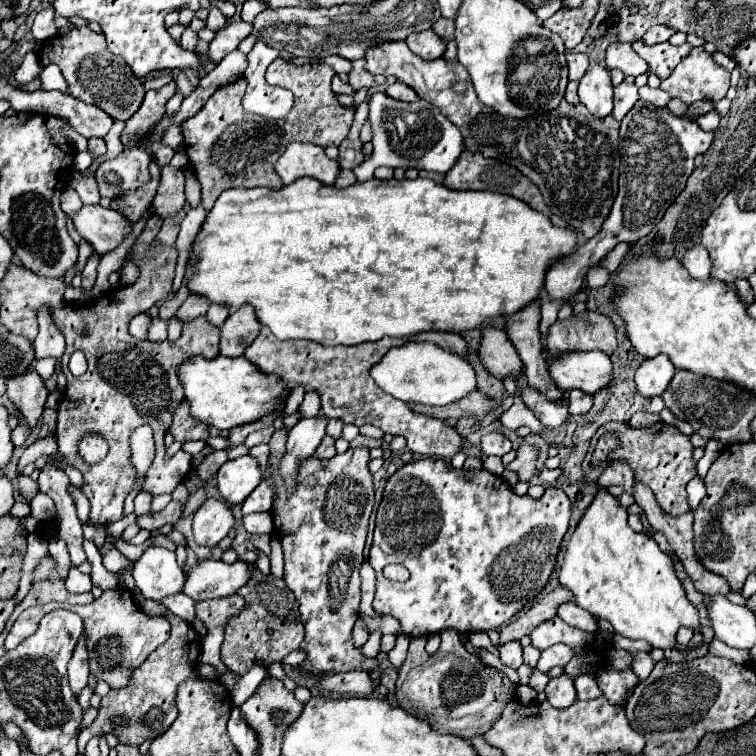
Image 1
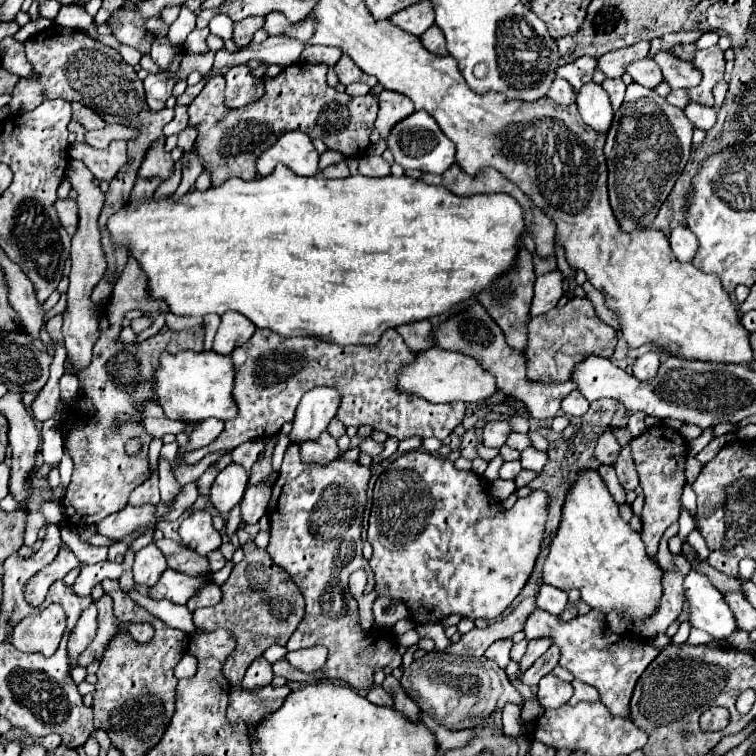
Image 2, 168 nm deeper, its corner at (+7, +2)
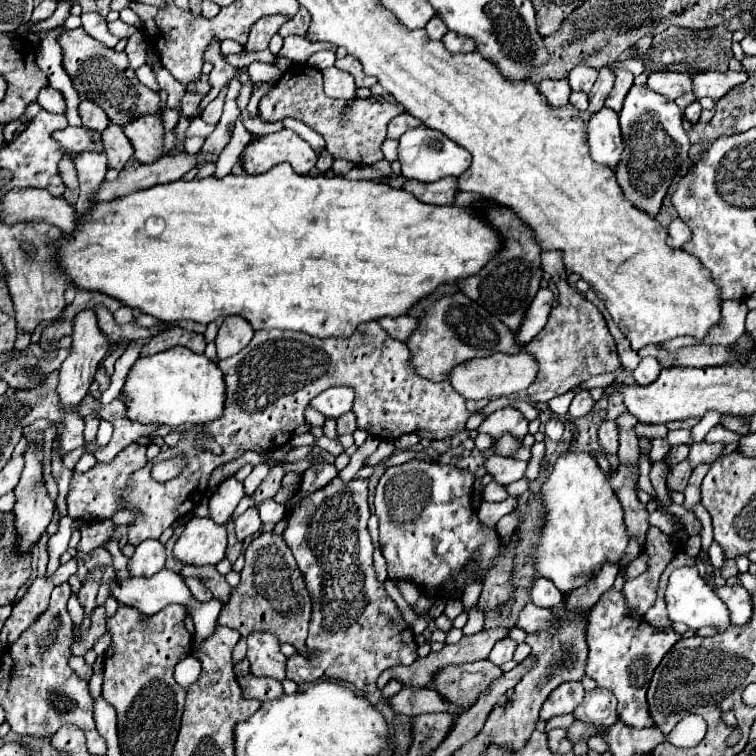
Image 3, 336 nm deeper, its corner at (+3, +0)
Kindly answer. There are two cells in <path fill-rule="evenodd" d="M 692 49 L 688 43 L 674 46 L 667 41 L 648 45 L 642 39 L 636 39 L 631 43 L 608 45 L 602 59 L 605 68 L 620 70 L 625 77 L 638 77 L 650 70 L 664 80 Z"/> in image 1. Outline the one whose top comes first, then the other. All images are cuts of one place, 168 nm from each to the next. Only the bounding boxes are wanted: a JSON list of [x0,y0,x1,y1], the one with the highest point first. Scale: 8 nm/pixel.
[[631,39,693,80],[602,43,649,77]]

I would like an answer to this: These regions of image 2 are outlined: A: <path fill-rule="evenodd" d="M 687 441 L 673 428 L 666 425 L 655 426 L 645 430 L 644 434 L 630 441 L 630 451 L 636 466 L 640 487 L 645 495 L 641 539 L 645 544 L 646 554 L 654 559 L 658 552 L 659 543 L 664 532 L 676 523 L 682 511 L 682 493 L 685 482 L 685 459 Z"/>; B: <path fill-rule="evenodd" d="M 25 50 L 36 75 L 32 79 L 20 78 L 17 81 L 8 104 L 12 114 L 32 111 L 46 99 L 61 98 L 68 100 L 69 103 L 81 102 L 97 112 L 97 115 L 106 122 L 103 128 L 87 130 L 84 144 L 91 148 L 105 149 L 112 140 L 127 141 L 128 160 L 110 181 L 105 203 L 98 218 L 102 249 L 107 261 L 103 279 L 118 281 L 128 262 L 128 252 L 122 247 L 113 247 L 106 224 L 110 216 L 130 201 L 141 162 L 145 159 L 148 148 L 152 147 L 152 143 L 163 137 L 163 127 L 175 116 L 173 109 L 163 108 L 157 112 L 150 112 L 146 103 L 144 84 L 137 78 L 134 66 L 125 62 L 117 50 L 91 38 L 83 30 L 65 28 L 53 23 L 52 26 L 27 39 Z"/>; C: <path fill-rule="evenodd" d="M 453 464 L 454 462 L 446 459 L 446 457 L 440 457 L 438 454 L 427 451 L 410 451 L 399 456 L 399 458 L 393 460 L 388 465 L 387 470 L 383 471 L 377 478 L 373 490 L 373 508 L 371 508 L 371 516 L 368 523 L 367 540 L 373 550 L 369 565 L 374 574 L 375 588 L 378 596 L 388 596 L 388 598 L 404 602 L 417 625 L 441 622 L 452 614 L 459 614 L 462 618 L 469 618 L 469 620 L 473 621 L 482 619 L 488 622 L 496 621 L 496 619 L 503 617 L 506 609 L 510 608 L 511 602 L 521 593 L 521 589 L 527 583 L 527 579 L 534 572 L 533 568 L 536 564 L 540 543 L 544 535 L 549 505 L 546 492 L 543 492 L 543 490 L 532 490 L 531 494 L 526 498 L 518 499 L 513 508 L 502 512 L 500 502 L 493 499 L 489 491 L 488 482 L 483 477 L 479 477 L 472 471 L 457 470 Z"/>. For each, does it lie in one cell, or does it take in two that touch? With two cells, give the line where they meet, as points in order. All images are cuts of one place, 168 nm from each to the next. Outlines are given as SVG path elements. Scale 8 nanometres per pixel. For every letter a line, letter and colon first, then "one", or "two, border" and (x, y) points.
A: one
B: two, border (106, 125), (118, 123), (129, 127), (137, 126), (137, 136), (126, 140)
C: one

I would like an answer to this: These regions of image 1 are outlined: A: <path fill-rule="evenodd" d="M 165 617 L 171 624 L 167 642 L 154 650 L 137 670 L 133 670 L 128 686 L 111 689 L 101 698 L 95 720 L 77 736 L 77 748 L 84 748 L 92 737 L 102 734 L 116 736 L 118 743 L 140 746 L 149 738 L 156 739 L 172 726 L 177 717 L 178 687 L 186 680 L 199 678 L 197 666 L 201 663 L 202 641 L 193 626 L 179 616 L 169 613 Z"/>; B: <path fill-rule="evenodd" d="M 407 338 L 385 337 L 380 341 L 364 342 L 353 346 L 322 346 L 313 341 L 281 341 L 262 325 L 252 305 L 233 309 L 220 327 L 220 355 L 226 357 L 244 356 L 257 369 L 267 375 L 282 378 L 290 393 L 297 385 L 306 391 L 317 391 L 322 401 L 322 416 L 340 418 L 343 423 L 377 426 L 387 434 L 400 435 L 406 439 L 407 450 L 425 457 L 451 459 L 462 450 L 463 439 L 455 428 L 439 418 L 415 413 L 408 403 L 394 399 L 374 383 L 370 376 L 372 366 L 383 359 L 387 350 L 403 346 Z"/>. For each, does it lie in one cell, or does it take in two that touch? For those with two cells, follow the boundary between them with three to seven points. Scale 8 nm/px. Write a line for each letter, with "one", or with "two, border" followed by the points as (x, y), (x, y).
A: one
B: two, border (262, 325), (256, 337), (247, 346), (244, 355)

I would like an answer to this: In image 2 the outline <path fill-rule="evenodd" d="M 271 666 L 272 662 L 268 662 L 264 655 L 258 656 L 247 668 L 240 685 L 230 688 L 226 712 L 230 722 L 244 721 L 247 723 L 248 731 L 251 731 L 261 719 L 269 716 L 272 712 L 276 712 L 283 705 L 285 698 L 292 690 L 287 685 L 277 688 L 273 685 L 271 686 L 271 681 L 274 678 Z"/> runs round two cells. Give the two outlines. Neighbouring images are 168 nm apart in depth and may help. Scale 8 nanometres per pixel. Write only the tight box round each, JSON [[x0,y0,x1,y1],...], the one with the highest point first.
[[240,655,274,690],[226,685,292,731]]

